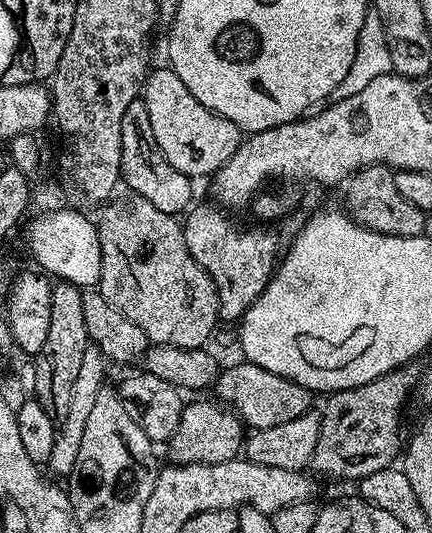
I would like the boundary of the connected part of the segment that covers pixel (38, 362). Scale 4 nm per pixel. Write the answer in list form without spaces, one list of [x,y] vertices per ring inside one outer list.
[[[56,282],[51,289],[51,312],[49,313],[49,334],[45,345],[41,345],[38,355],[34,356],[35,393],[34,398],[49,413],[53,420],[61,420],[69,411],[69,389],[81,370],[81,357],[89,345],[85,329],[85,312],[81,309],[83,291],[72,283]]]

